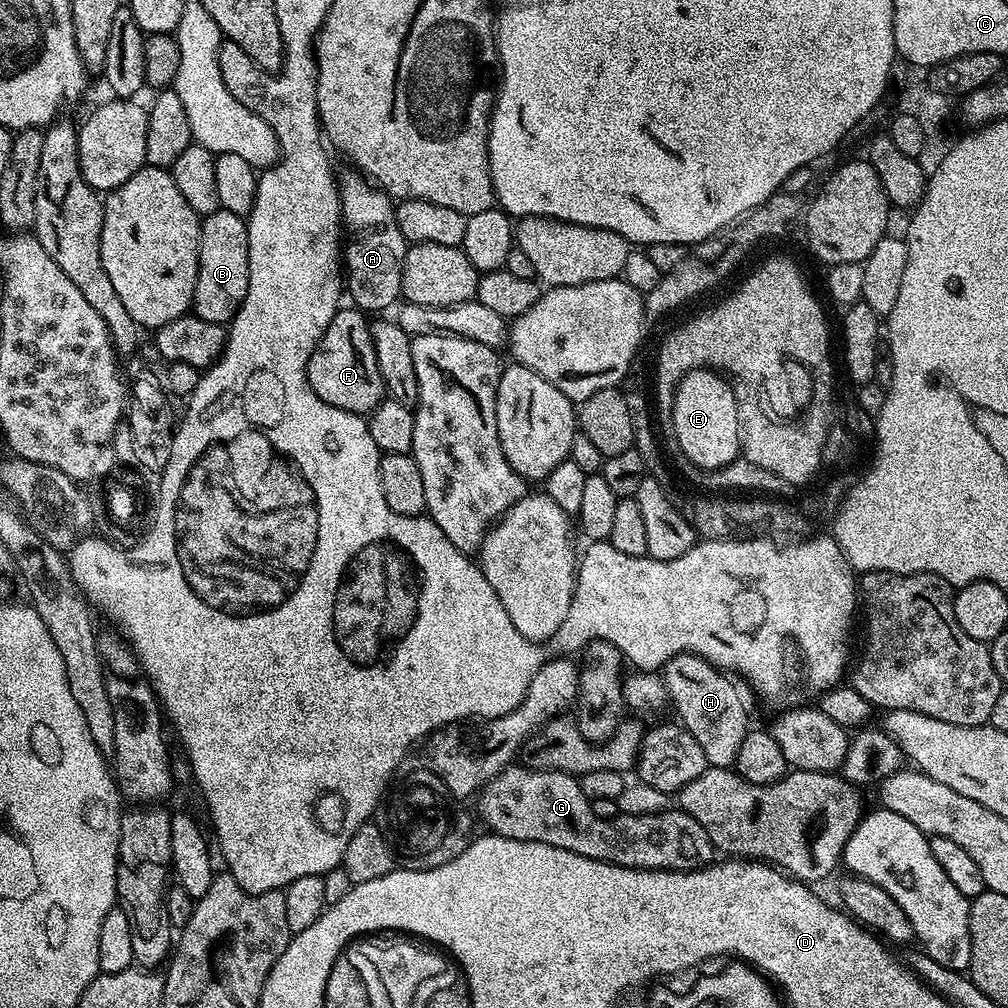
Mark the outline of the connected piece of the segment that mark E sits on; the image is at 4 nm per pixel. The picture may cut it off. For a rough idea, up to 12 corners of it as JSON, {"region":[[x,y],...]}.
{"region":[[690,370],[672,398],[675,447],[700,468],[742,452],[735,387]]}

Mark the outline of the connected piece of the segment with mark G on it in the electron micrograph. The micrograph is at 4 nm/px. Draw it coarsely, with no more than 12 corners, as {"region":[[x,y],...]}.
{"region":[[509,766],[478,793],[489,833],[627,868],[714,860],[698,818],[607,820],[579,779]]}

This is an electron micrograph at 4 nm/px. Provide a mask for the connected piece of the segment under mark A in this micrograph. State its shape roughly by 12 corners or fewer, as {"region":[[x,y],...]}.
{"region":[[359,171],[338,180],[351,303],[401,299],[409,245],[392,197]]}

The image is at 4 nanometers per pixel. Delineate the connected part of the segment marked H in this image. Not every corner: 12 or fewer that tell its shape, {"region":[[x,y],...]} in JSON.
{"region":[[683,652],[662,679],[709,766],[732,768],[750,730],[733,677]]}

